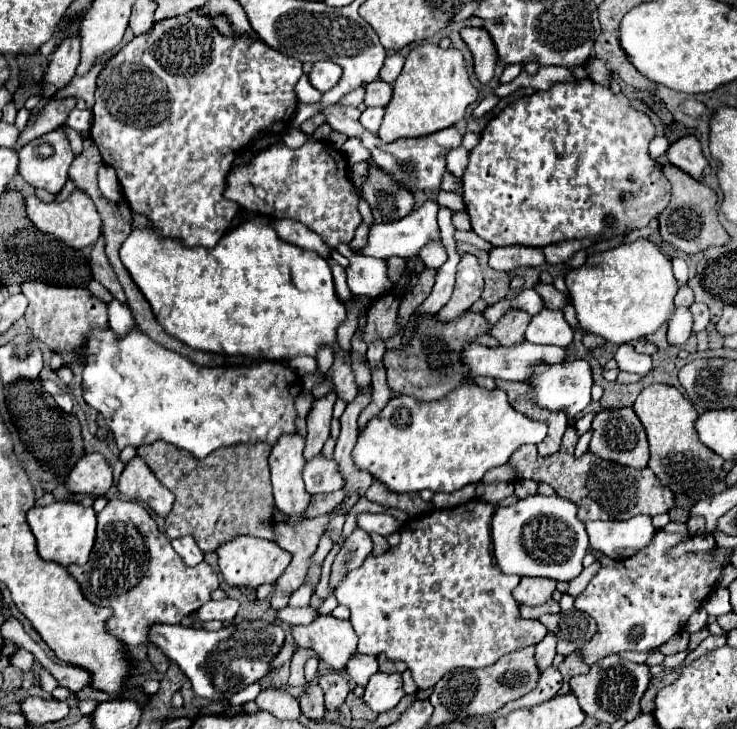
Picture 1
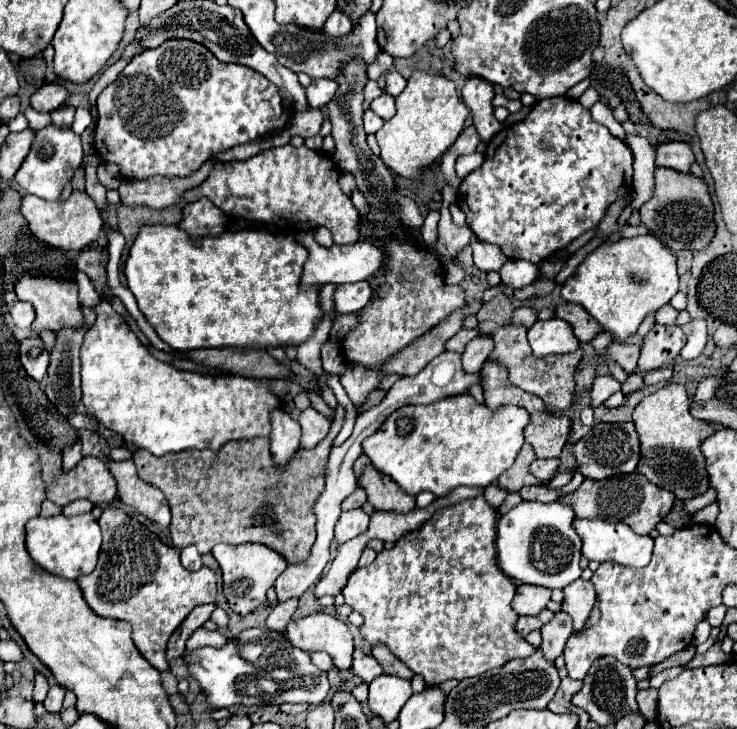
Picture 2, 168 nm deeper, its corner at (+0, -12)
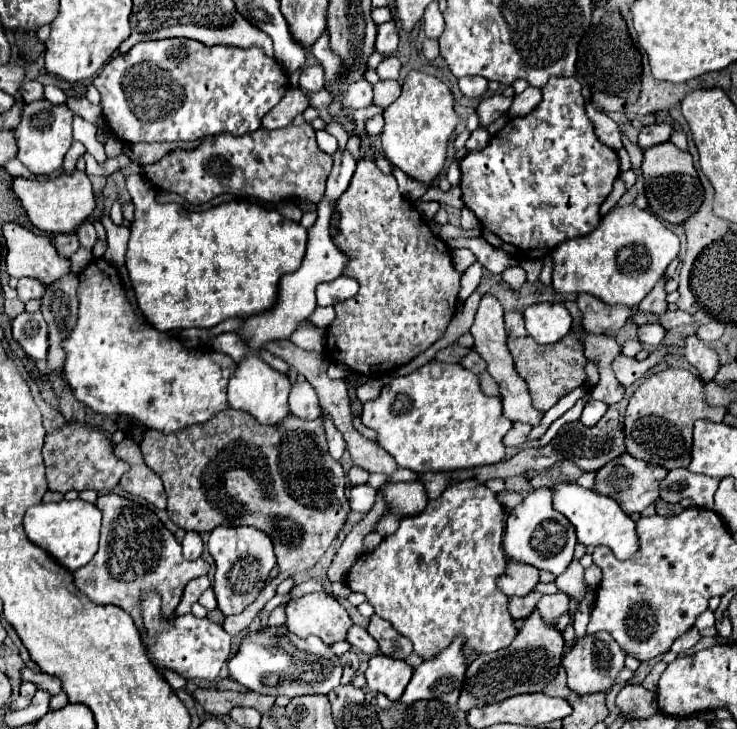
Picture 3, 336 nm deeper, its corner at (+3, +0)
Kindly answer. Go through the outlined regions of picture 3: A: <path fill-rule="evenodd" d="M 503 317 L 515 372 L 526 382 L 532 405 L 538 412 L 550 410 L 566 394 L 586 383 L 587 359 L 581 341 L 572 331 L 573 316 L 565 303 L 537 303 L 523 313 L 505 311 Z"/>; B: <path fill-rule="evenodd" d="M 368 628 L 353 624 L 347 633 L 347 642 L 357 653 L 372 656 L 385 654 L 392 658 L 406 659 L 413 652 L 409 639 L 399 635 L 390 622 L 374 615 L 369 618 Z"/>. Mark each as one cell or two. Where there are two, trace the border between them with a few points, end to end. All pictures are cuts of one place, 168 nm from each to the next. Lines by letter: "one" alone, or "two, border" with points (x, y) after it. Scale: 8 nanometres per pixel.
A: two, border (523, 313), (525, 330), (541, 344), (556, 341), (571, 331)
B: two, border (367, 628), (366, 631), (377, 643), (379, 652)

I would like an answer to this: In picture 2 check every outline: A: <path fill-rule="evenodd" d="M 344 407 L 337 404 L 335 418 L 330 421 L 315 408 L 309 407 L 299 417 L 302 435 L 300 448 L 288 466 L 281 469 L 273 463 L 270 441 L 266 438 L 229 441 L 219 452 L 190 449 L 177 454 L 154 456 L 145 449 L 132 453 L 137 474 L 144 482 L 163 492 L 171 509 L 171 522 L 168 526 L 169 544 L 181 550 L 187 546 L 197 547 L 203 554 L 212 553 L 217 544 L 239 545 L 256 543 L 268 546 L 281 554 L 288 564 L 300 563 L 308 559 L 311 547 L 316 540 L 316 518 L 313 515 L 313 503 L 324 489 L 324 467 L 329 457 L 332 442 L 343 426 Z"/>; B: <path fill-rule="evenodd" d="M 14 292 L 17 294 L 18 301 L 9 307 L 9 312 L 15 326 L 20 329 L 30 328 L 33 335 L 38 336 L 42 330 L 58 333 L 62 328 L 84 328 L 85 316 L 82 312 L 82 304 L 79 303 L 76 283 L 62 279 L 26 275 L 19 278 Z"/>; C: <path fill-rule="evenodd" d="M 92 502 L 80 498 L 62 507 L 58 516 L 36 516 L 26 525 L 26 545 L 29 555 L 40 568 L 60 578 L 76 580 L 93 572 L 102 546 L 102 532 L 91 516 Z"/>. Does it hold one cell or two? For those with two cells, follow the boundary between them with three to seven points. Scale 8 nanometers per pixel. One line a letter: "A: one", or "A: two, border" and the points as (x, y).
A: two, border (332, 421), (326, 436), (318, 443), (309, 448), (300, 447)
B: two, border (18, 301), (26, 301), (33, 308), (34, 317), (29, 325), (30, 327)
C: two, border (89, 513), (84, 512), (69, 517), (61, 514)

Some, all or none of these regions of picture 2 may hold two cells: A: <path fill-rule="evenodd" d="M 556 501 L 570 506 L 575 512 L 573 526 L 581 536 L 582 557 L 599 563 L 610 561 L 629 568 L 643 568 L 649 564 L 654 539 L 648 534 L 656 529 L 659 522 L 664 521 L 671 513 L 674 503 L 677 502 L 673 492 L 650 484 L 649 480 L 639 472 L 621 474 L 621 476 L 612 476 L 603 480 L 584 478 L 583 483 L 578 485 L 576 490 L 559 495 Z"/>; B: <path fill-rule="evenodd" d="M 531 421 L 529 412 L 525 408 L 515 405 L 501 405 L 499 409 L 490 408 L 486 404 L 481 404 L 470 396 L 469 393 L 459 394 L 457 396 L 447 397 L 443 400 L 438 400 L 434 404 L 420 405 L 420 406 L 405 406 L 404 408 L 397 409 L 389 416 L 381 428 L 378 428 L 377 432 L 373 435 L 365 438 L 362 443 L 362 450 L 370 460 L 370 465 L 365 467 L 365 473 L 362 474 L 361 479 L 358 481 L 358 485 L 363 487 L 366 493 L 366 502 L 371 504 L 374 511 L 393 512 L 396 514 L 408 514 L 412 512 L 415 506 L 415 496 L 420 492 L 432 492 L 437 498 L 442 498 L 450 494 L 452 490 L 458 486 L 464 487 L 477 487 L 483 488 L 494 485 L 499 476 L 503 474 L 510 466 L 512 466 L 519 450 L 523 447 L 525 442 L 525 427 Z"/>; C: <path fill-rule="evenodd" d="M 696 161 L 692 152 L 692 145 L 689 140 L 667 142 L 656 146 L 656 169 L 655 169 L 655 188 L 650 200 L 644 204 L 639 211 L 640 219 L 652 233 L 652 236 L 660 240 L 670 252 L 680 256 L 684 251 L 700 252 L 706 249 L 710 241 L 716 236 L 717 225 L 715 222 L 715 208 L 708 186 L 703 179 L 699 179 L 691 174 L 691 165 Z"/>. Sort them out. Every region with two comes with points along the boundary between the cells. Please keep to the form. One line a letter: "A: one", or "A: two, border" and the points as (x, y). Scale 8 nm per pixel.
A: two, border (576, 517), (597, 518), (608, 522), (620, 521), (626, 523), (636, 533), (647, 535)
B: two, border (370, 465), (386, 475), (402, 491), (414, 496)
C: two, border (656, 167), (668, 167), (682, 173), (690, 173)

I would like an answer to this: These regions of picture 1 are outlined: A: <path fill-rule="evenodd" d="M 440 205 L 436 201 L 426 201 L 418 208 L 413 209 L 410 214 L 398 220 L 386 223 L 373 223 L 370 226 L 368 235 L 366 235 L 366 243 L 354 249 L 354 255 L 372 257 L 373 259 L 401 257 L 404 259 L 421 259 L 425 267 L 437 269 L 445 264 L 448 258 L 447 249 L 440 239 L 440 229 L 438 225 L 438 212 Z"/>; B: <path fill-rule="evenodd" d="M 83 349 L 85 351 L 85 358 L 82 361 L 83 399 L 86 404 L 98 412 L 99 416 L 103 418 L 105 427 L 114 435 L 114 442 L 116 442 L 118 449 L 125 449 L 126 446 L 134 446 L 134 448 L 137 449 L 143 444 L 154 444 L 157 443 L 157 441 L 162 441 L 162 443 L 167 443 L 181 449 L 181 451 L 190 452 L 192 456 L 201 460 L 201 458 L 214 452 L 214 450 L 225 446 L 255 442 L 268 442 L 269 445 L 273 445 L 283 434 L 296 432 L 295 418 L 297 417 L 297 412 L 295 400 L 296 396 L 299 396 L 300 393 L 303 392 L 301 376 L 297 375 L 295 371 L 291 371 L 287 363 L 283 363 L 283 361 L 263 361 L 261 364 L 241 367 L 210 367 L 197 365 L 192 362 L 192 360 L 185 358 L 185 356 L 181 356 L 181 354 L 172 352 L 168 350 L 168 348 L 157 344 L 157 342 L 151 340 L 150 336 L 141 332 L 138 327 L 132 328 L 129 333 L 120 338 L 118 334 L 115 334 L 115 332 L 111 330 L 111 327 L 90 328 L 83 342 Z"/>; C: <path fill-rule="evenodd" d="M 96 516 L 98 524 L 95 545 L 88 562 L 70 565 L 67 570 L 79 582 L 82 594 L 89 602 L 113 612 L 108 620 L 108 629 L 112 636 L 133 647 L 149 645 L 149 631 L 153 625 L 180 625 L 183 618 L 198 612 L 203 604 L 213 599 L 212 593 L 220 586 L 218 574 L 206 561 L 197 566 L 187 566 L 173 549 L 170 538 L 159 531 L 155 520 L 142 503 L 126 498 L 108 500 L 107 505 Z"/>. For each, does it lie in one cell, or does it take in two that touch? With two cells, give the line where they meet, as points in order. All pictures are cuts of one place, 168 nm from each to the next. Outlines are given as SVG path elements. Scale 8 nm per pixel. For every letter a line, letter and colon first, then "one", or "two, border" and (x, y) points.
A: two, border (439, 239), (429, 241), (418, 252), (419, 257)
B: one
C: one

